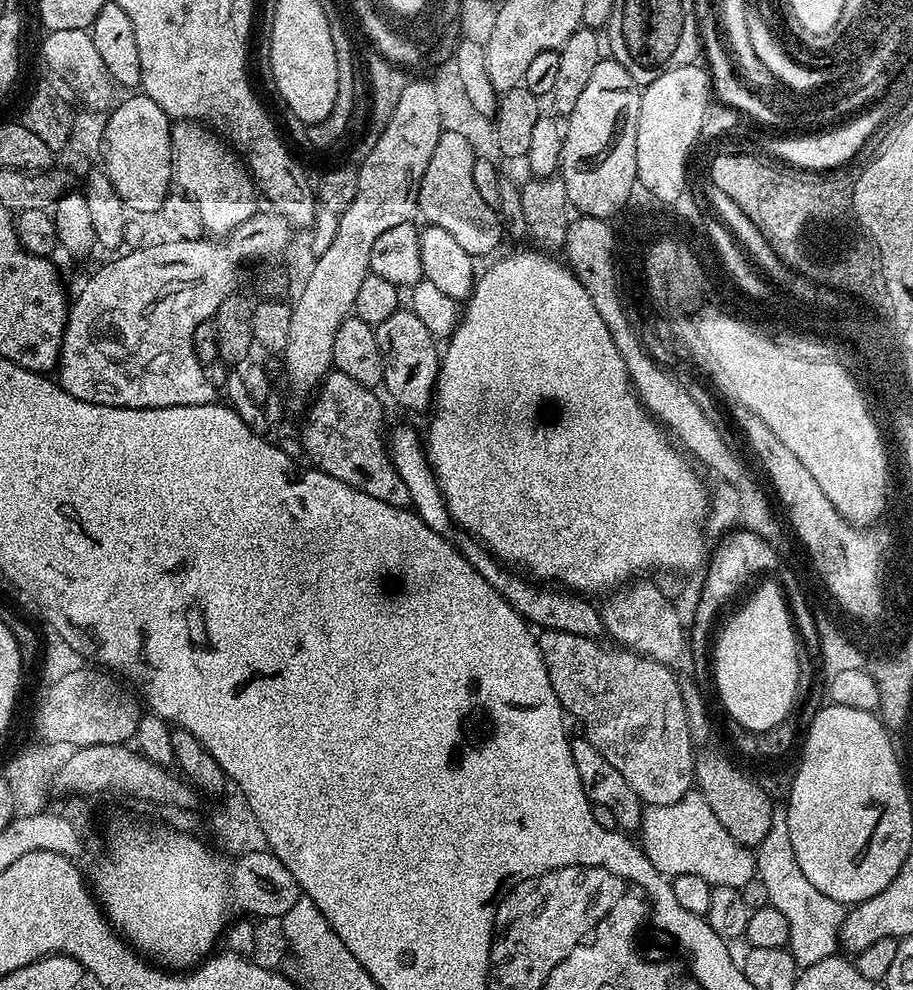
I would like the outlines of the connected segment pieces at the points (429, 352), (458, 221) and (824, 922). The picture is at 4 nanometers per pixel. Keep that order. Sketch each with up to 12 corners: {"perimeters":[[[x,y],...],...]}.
{"perimeters":[[[404,306],[375,325],[383,391],[412,412],[434,400],[436,337]],[[442,131],[419,215],[473,258],[506,236],[474,186],[477,149]],[[788,813],[754,848],[801,969],[835,956],[845,905],[802,874]]]}

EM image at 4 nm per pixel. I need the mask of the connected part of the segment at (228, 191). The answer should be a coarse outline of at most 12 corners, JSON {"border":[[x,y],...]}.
{"border":[[199,121],[171,125],[173,179],[205,231],[258,211],[243,159]]}

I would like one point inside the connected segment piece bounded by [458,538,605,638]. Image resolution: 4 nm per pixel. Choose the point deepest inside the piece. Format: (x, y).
(567, 611)

